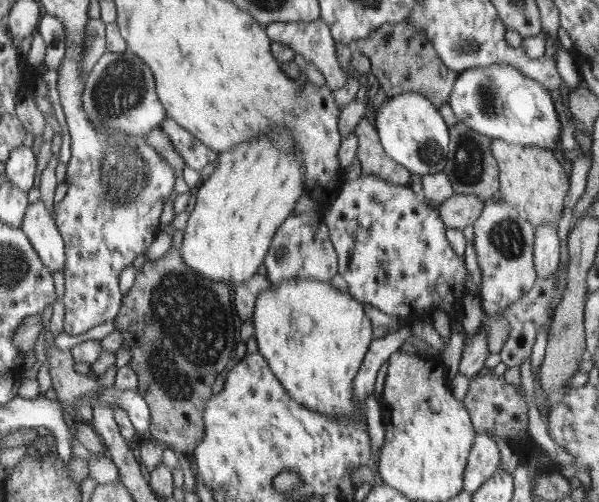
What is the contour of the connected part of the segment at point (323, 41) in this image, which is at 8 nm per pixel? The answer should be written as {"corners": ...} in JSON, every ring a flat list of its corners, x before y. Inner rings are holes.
{"corners":[[321,20,313,22,275,22,265,26,270,40,288,45,294,52,300,53,306,61,312,62,325,77,329,89,341,89,347,85,348,73,338,61,336,41,329,27]]}

